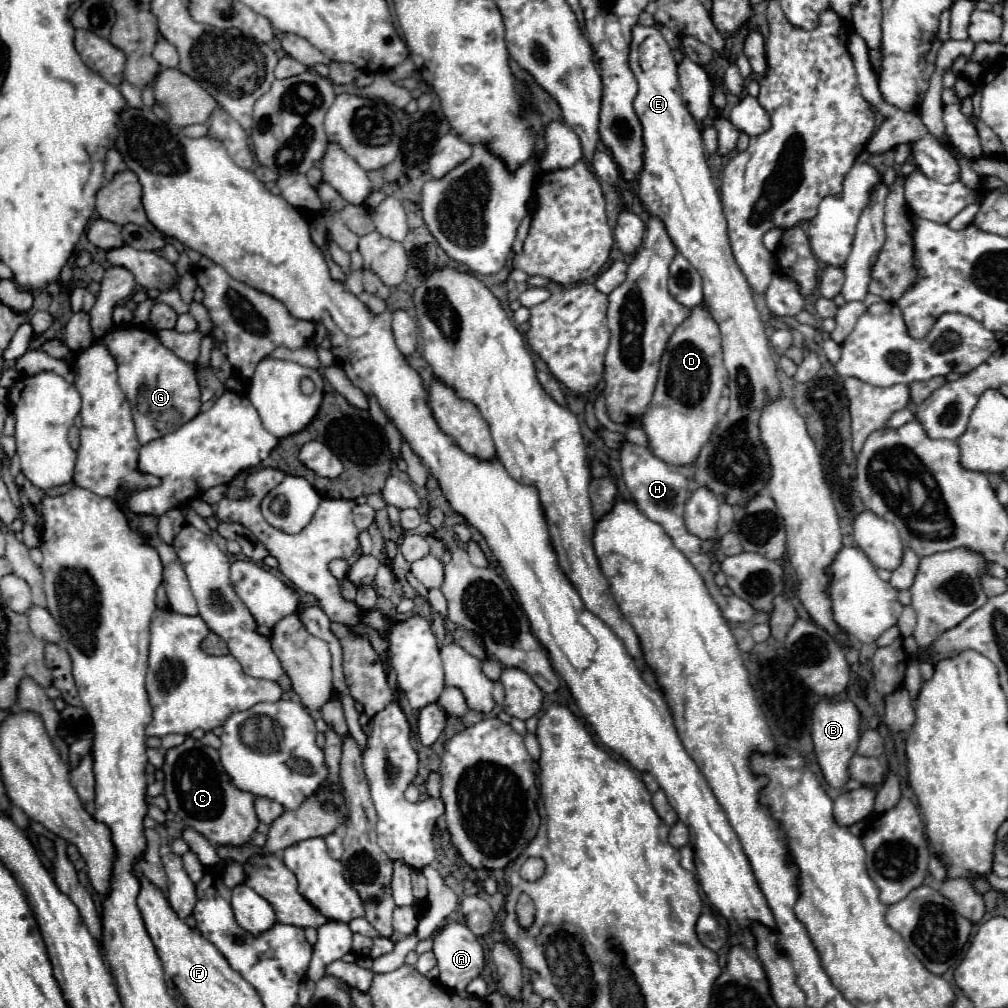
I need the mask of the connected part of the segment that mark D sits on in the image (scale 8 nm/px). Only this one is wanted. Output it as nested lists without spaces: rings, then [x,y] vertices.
[[[694,307],[690,317],[676,327],[676,331],[668,341],[668,347],[660,361],[660,375],[654,397],[646,407],[646,413],[642,415],[642,429],[646,431],[650,451],[668,465],[690,469],[692,463],[696,463],[696,455],[700,455],[700,449],[704,447],[704,443],[708,443],[712,431],[716,429],[718,423],[716,405],[722,399],[722,389],[726,387],[726,383],[728,383],[728,371],[722,363],[718,325],[704,307]]]

